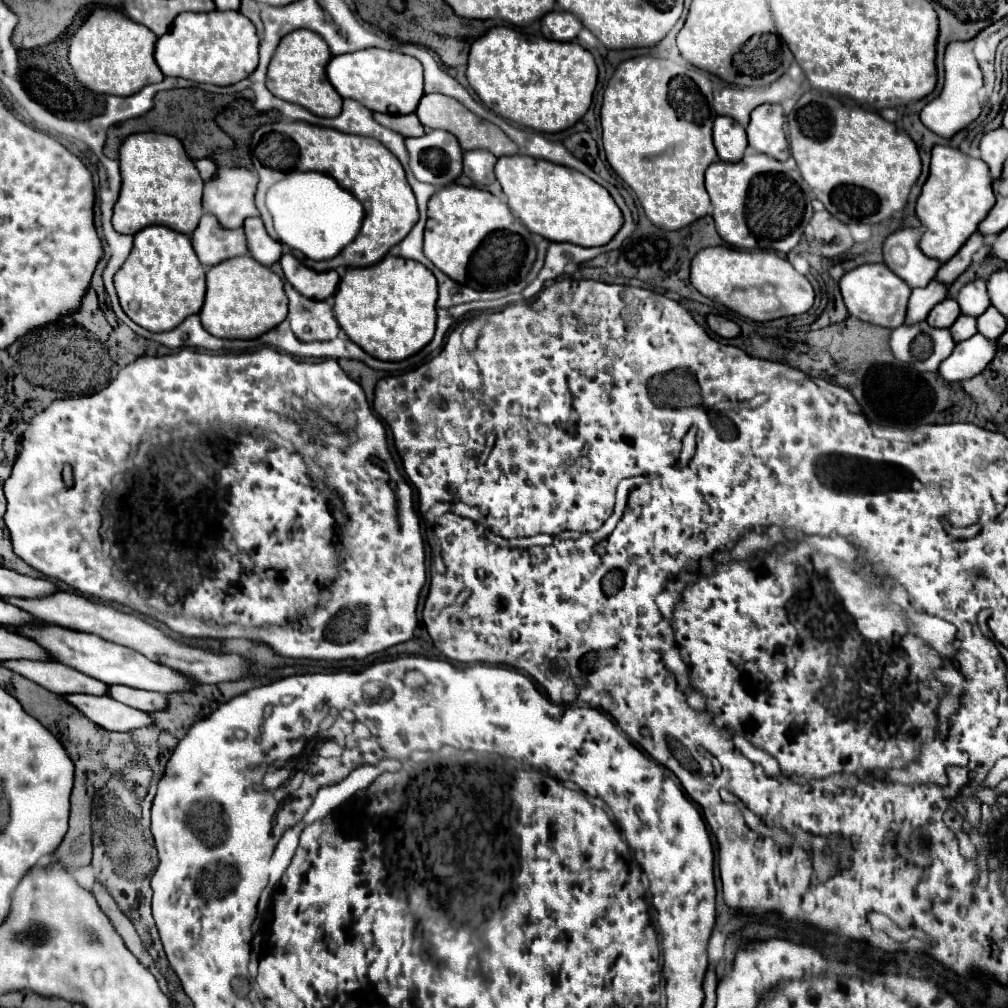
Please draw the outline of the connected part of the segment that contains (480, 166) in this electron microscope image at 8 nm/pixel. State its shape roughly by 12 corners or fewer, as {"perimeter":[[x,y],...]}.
{"perimeter":[[464,152],[464,174],[480,186],[492,184],[496,156]]}

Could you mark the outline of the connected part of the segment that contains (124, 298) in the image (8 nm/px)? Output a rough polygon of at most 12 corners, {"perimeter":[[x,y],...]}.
{"perimeter":[[168,226],[134,236],[114,286],[152,332],[200,312],[206,270]]}

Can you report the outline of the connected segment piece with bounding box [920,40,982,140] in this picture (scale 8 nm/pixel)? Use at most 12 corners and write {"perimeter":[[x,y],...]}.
{"perimeter":[[974,40],[946,48],[946,80],[922,124],[950,140],[980,114]]}

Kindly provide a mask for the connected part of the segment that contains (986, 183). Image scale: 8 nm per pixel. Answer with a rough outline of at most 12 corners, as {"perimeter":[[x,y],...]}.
{"perimeter":[[934,146],[915,212],[942,264],[994,202],[988,166]]}

